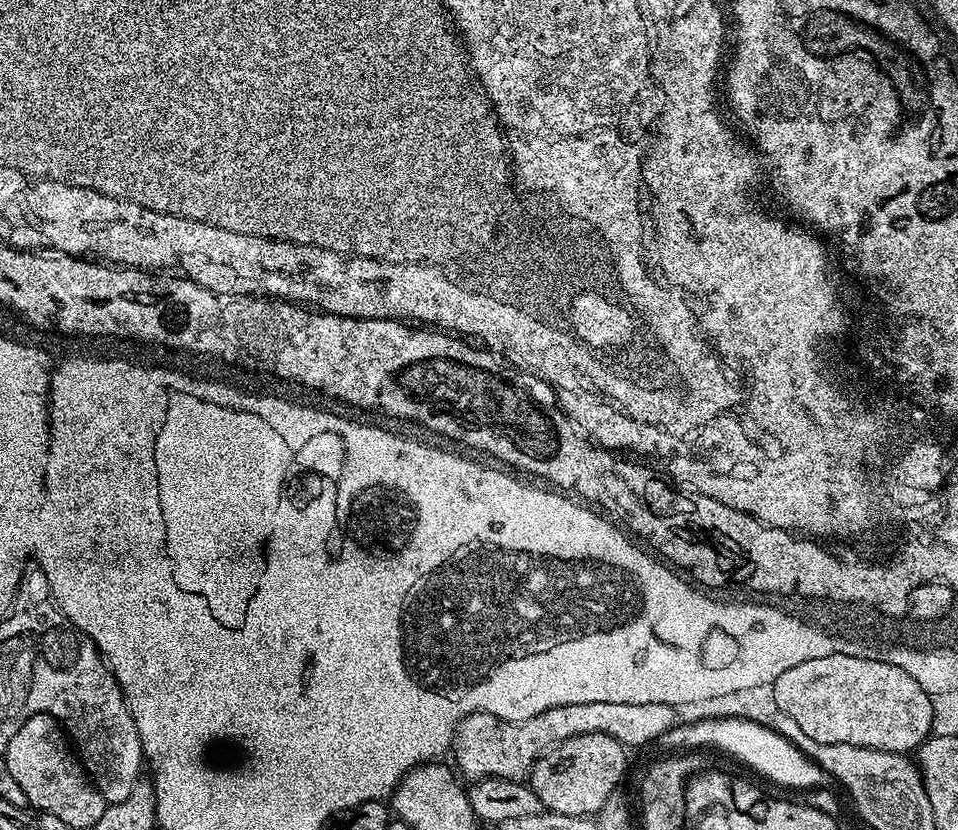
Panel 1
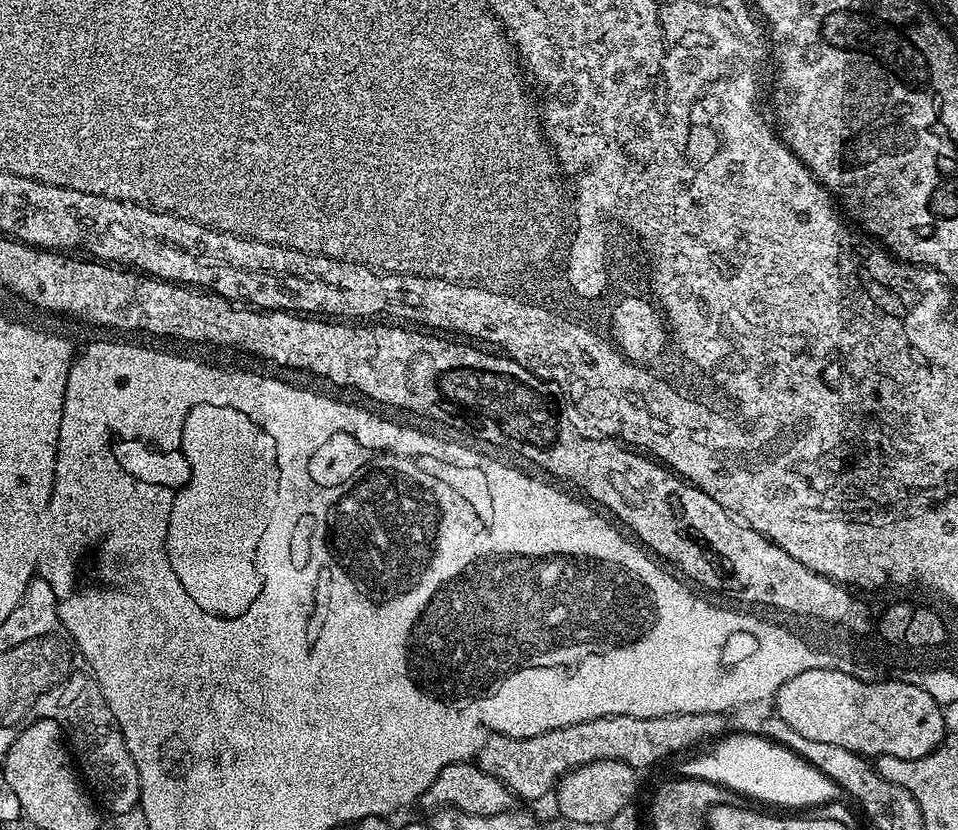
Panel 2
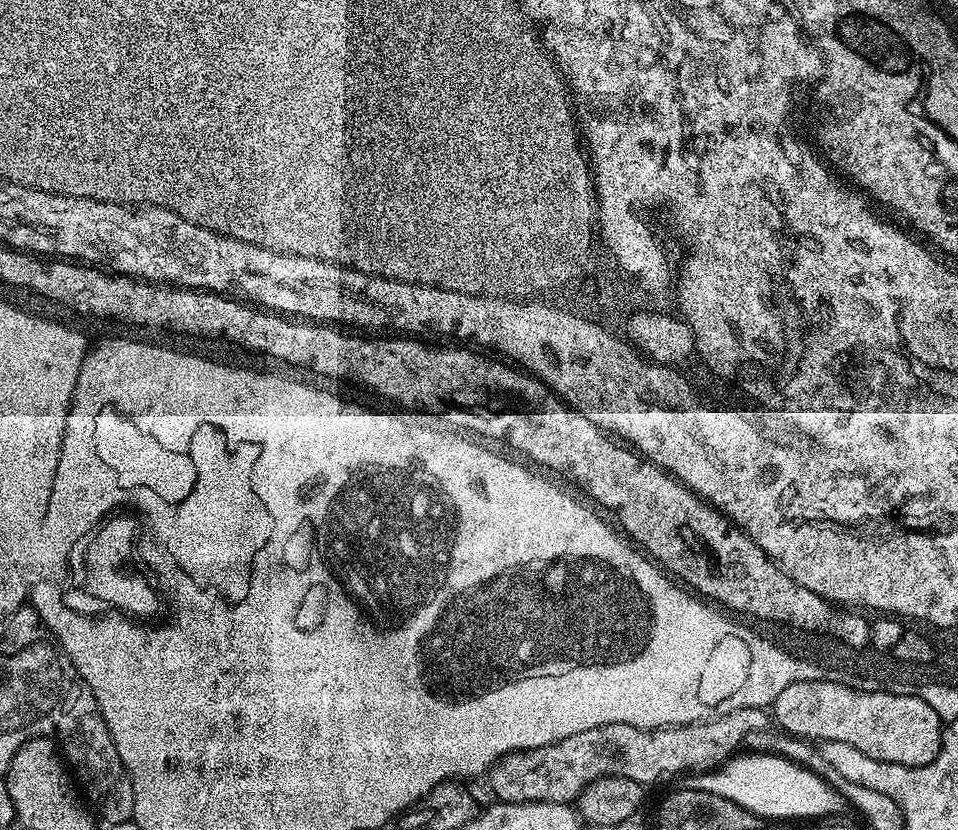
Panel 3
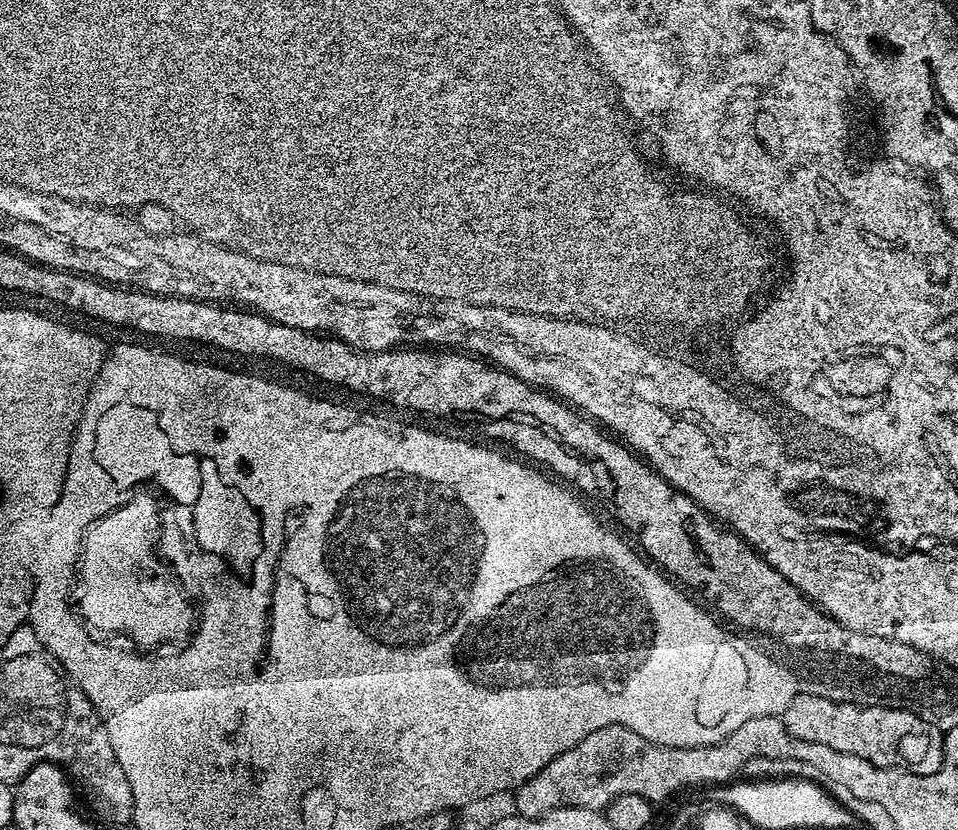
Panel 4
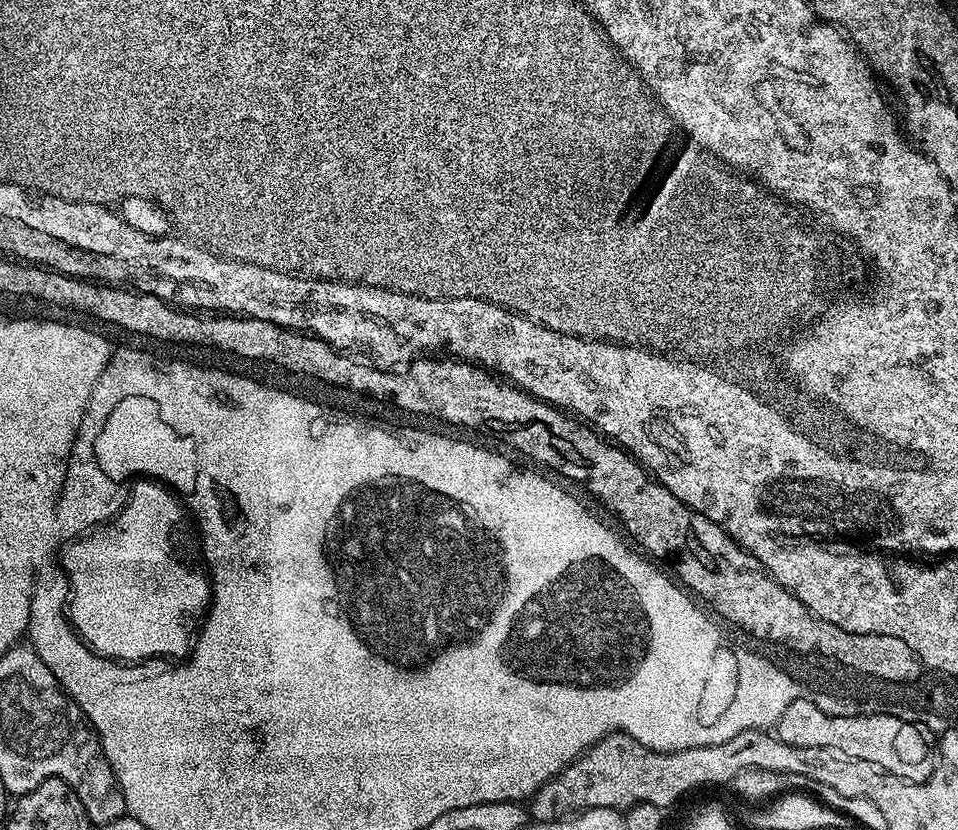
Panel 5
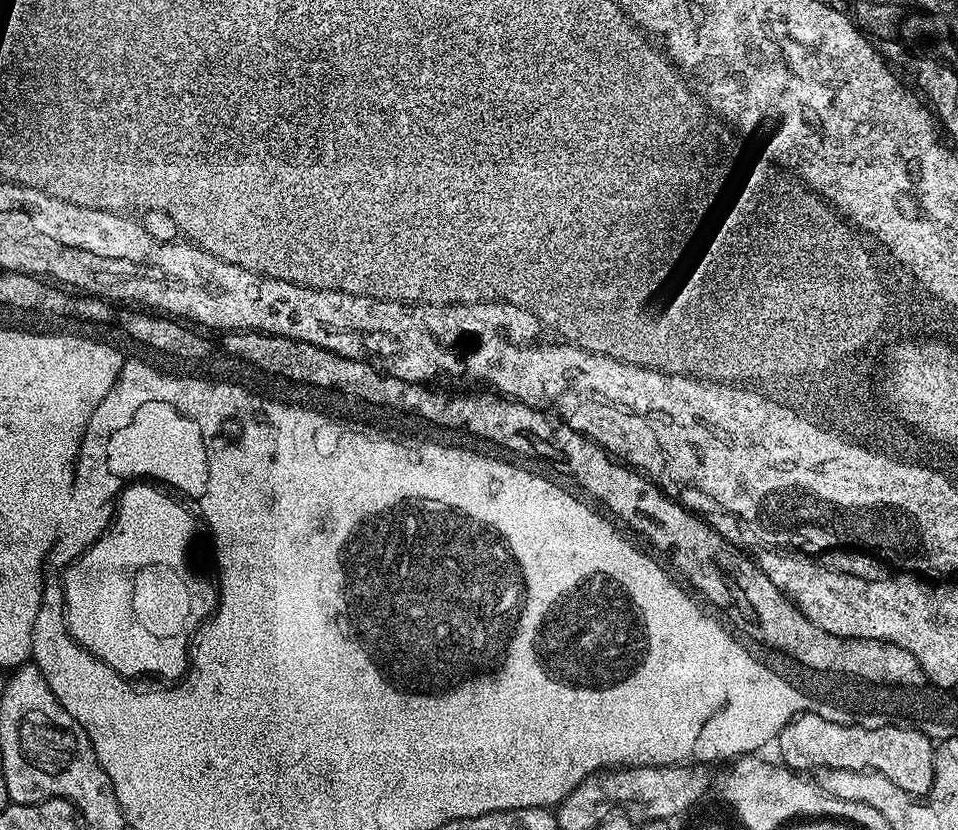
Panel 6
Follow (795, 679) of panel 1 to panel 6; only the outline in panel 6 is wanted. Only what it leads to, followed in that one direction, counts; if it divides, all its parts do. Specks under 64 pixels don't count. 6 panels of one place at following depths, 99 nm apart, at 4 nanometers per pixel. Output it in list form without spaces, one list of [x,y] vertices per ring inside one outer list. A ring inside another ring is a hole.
[[[801,711],[780,731],[779,744],[779,759],[793,772],[812,774],[821,768],[877,772],[886,774],[894,786],[906,790],[911,796],[925,796],[932,788],[936,773],[933,737],[907,726],[859,728],[817,711]]]

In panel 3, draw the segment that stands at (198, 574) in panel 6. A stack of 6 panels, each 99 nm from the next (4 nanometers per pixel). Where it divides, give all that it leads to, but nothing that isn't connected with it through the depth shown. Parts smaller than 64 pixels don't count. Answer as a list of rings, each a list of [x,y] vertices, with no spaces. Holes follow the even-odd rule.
[[[109,514],[105,516],[104,523],[91,533],[88,540],[88,553],[82,556],[82,567],[84,566],[84,580],[88,583],[88,592],[97,596],[104,604],[109,604],[109,609],[120,614],[127,614],[132,618],[152,618],[152,615],[160,608],[160,596],[152,589],[152,584],[144,576],[135,576],[132,572],[124,569],[124,559],[132,552],[132,539],[136,536],[136,524],[132,520],[123,520],[123,515]]]

